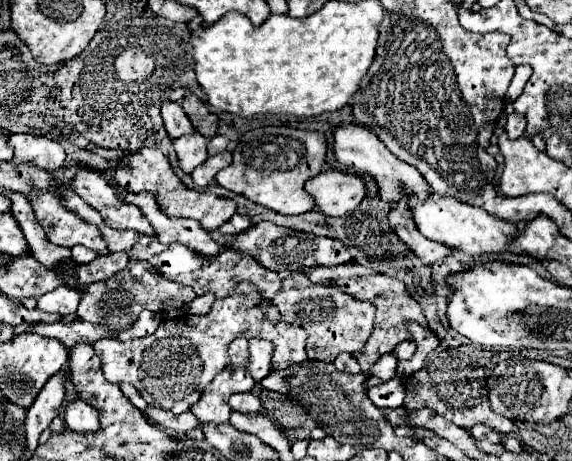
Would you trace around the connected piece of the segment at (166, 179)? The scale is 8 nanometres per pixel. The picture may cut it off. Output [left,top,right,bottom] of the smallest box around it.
[104,149,236,231]

